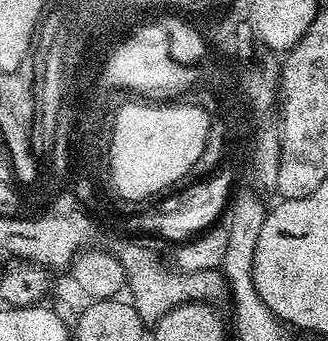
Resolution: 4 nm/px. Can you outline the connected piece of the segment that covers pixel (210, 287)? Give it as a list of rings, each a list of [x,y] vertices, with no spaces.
[[[128,247],[118,255],[120,264],[124,266],[127,286],[132,287],[130,302],[142,317],[146,325],[155,325],[170,309],[183,303],[210,303],[225,298],[226,284],[219,270],[202,273],[186,273],[176,270],[175,266],[163,263],[156,255],[151,255],[144,247]]]

